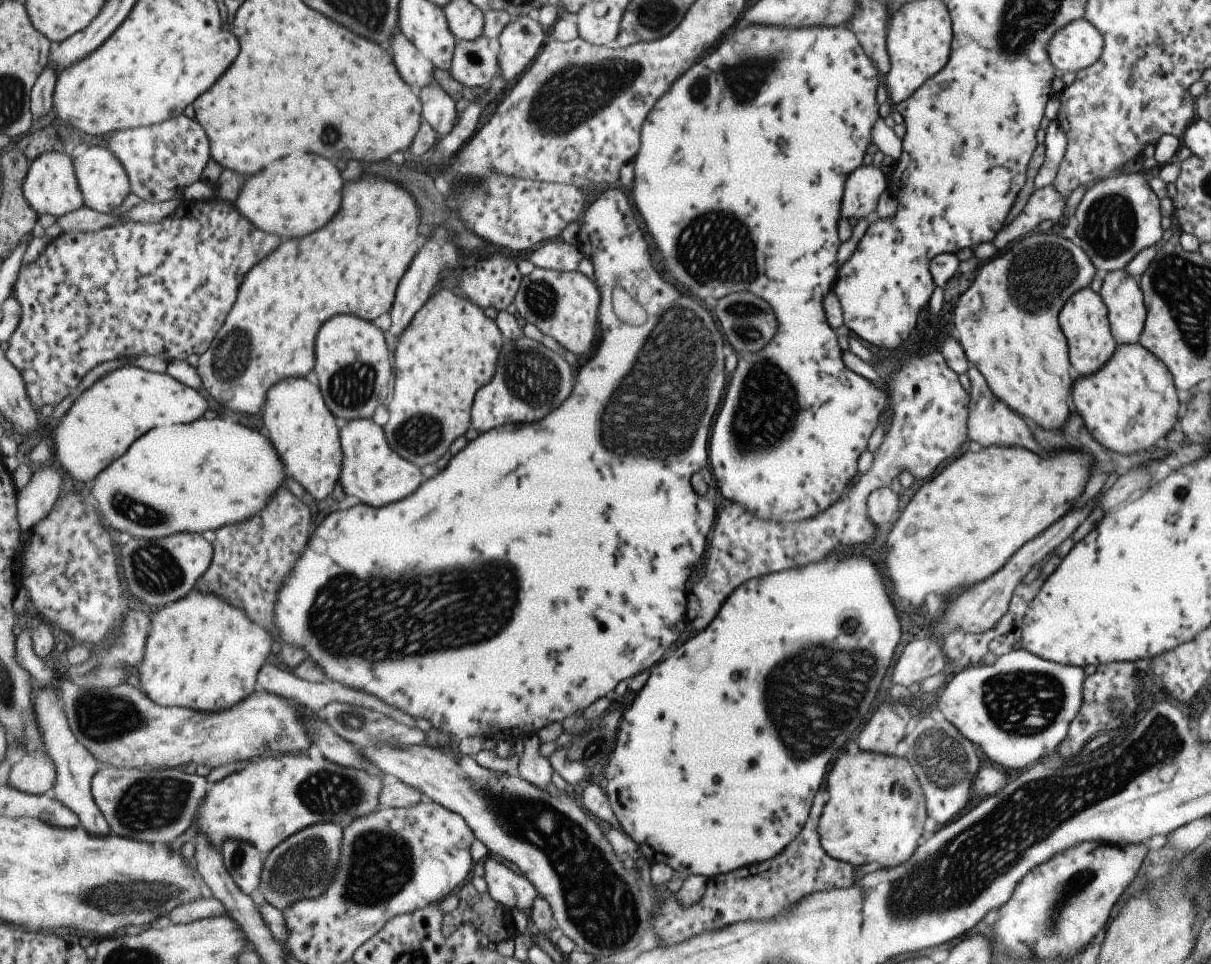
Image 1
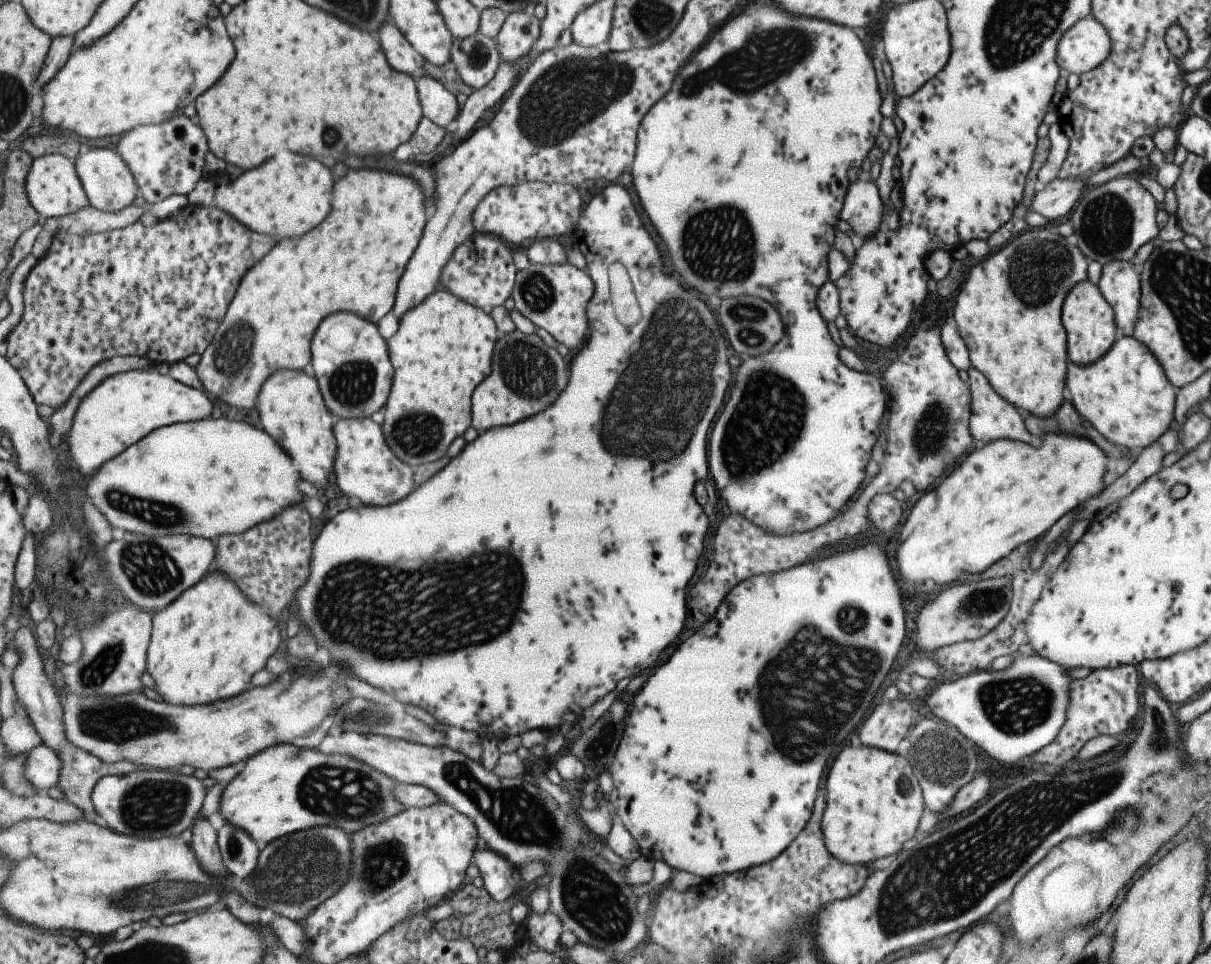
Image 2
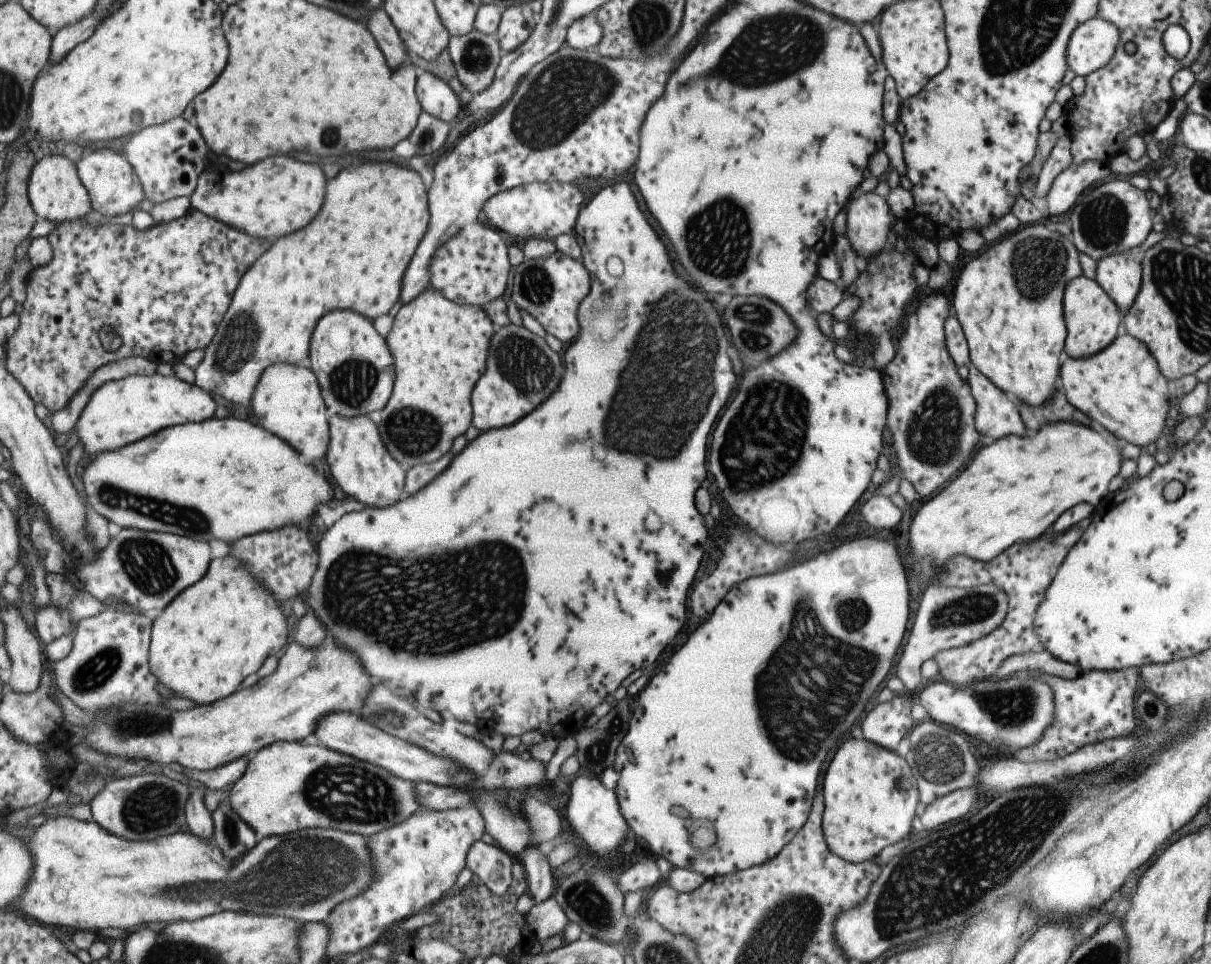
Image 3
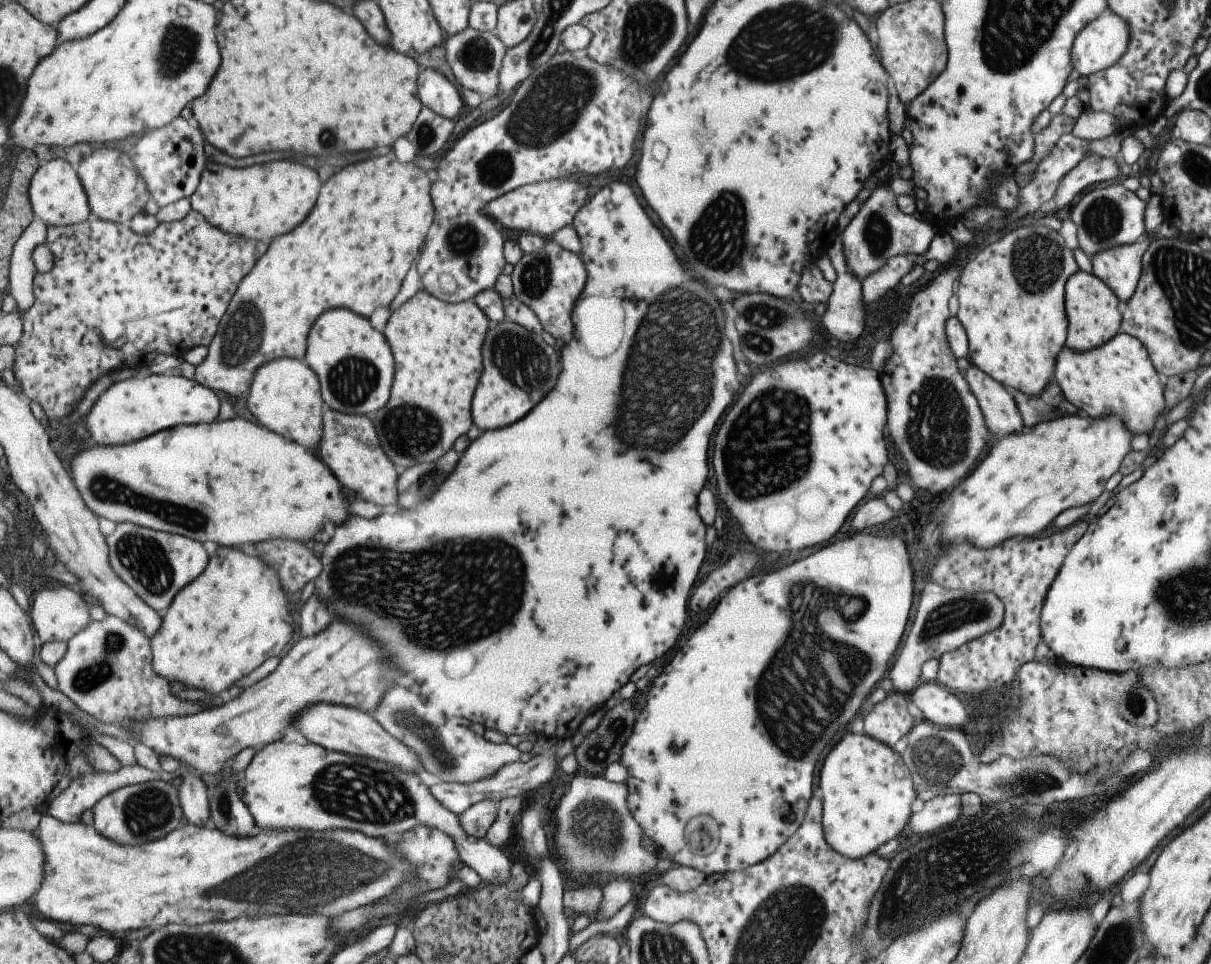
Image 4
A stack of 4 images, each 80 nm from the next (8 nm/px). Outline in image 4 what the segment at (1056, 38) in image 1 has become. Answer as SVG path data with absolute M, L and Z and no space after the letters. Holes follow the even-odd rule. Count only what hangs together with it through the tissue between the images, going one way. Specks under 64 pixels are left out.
M1105 9L1098 17L1088 22L1076 35L1071 45L1070 59L1081 77L1088 77L1097 71L1105 70L1124 53L1130 39L1130 30L1124 18Z

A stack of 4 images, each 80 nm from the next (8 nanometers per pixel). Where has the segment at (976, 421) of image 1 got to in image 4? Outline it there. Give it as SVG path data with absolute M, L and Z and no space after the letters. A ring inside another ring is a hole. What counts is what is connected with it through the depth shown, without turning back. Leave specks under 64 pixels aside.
M973 364L964 371L964 379L991 434L1003 438L1023 426L1013 397L1000 382L994 381Z

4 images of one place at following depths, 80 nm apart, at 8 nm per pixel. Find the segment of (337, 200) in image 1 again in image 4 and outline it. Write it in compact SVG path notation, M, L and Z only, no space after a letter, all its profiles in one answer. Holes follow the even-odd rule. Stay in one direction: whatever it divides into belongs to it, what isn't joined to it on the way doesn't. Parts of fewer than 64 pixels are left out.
M209 160L206 168L203 169L199 188L189 200L192 209L199 211L213 226L219 227L222 231L230 235L241 235L248 239L263 241L277 238L297 228L315 208L321 186L323 182L313 168L307 168L303 164L293 164L289 160L257 164L257 166L243 168L243 170L229 168L223 163Z

